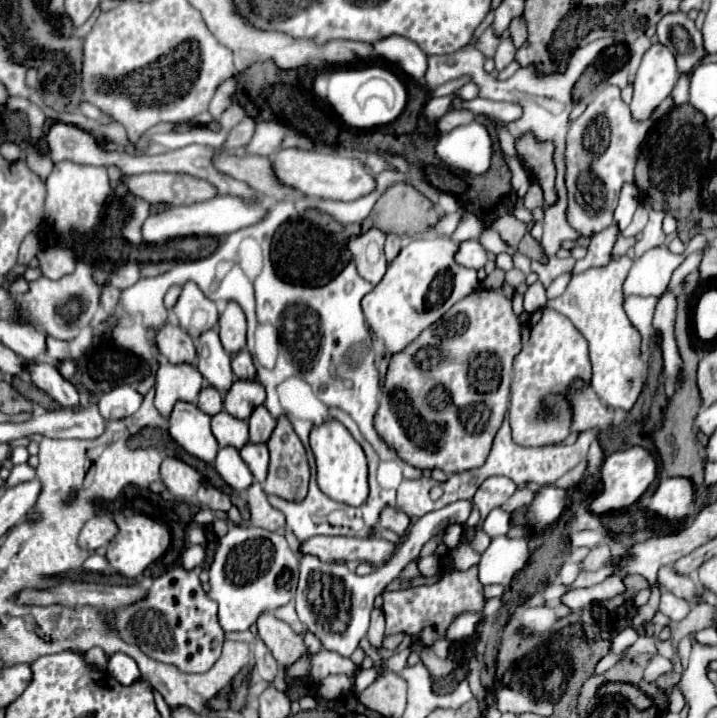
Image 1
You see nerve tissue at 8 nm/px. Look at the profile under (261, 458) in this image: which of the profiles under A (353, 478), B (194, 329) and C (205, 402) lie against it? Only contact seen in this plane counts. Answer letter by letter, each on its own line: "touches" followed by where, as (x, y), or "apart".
A: apart
B: apart
C: apart

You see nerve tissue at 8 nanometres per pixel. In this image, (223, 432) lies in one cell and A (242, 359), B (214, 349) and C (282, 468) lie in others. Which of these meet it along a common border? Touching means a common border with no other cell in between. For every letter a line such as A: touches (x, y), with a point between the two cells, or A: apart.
A: apart
B: apart
C: apart

